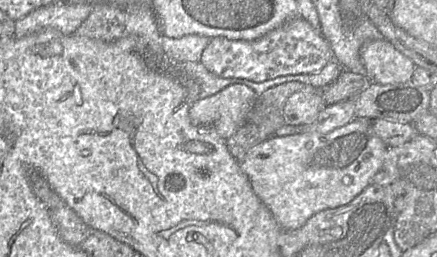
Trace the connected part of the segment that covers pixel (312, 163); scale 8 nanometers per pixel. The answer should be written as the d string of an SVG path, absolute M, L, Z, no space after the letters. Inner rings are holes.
M355 118L329 133L273 136L251 148L240 168L282 230L303 226L316 213L350 203L383 166L388 146L374 133L371 120Z

